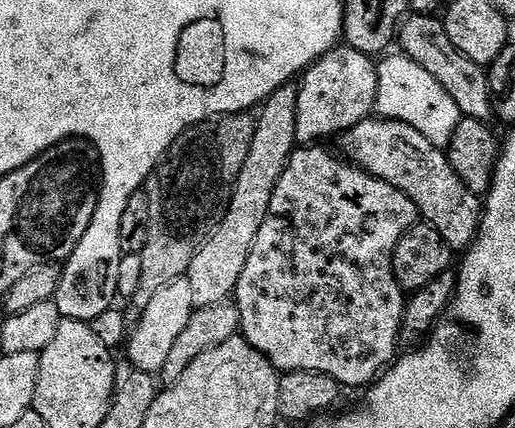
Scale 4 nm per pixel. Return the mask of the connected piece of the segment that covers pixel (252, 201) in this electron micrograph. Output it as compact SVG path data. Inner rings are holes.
M289 84L278 88L259 107L255 115L254 141L250 144L250 152L246 155L246 164L242 164L242 172L238 172L238 180L232 185L230 204L216 225L216 229L202 244L200 251L194 256L186 275L190 284L190 293L194 295L194 307L201 310L219 302L229 301L235 295L238 276L242 276L242 268L246 268L246 260L250 256L250 248L254 248L254 239L262 228L262 220L266 220L266 212L270 208L270 196L274 196L274 188L278 188L278 180L282 180L282 172L286 172L286 164L290 160L292 151L297 149L296 109L298 108L298 89Z

